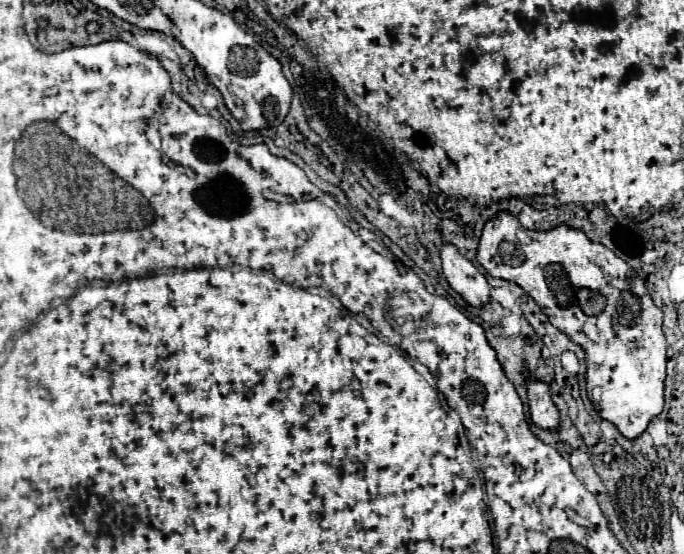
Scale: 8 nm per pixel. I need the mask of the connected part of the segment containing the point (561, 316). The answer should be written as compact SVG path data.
M499 212L483 226L483 234L477 248L477 262L487 270L487 274L519 284L527 294L531 294L531 298L547 314L553 326L557 326L573 342L583 346L583 350L587 352L587 390L591 390L593 386L601 386L603 390L597 408L599 416L613 422L617 430L629 440L645 432L647 424L663 410L667 343L661 330L663 312L653 304L641 278L639 292L637 286L633 290L631 284L637 284L633 282L637 278L631 278L631 266L607 246L591 242L583 230L571 228L567 224L561 224L547 232L527 230L521 227L519 220L509 212Z

